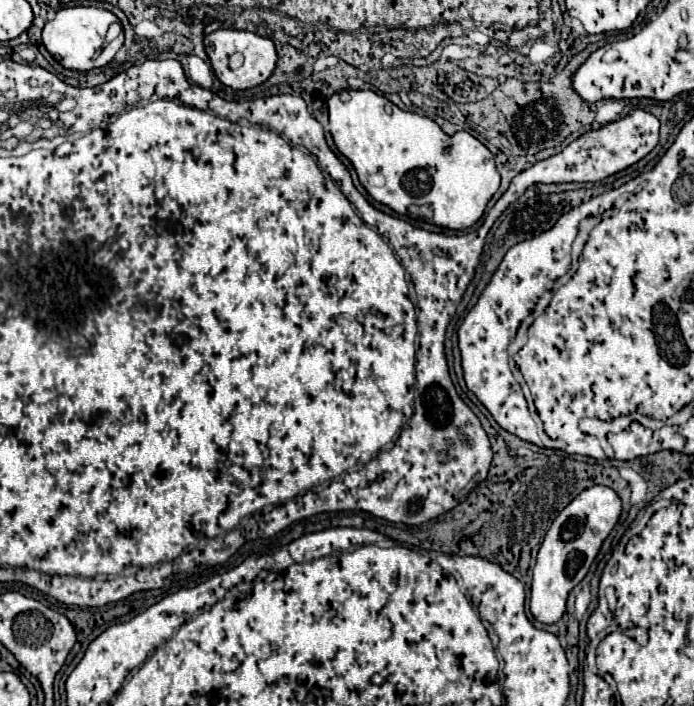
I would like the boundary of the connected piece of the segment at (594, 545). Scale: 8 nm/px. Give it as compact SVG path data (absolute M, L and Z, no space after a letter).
M593 486L581 492L551 524L537 554L531 586L531 614L537 622L555 624L565 614L569 592L587 576L603 540L609 536L621 514L621 500L607 486Z

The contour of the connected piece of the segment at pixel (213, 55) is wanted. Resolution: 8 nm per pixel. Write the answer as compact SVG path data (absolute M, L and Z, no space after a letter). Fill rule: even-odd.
M215 30L205 38L205 52L209 56L211 68L215 72L215 76L229 88L233 90L247 90L247 88L255 88L259 84L263 84L275 70L275 62L277 62L277 54L275 54L275 46L269 38L257 36L253 32L245 32L245 30ZM233 54L241 54L243 56L243 64L239 68L231 68L229 66L229 58Z

